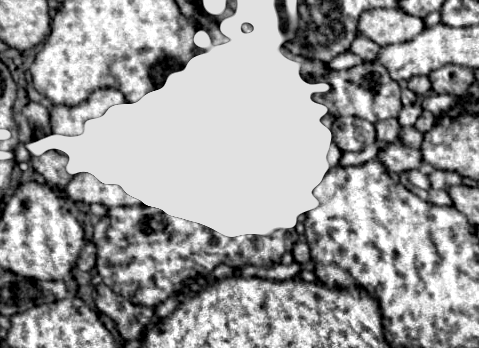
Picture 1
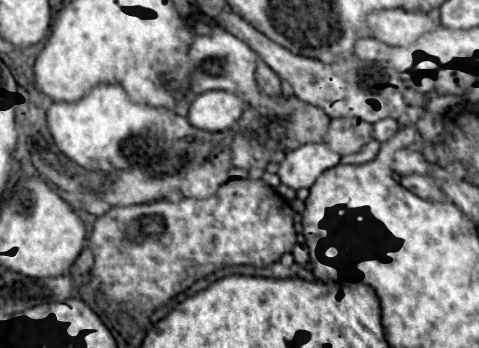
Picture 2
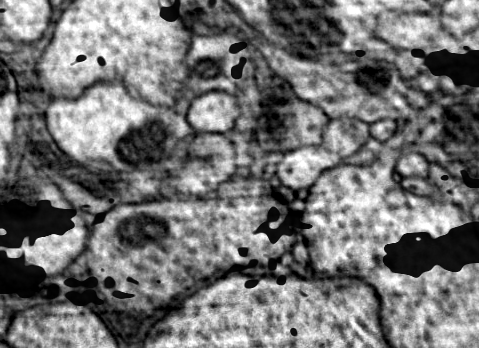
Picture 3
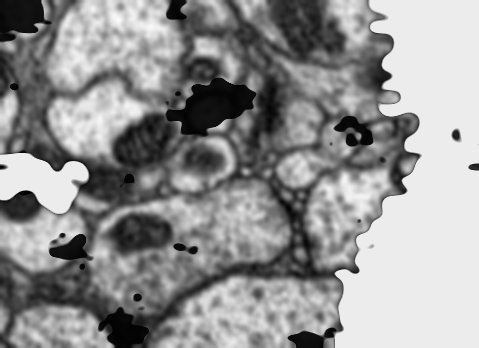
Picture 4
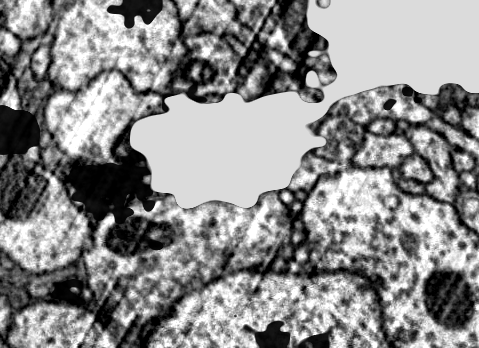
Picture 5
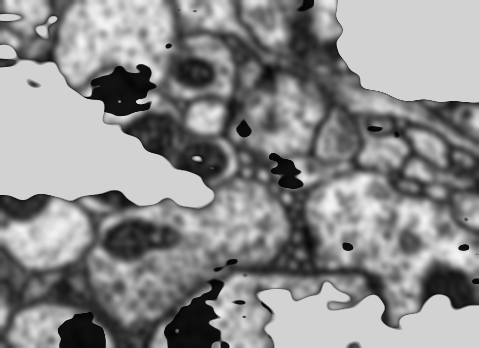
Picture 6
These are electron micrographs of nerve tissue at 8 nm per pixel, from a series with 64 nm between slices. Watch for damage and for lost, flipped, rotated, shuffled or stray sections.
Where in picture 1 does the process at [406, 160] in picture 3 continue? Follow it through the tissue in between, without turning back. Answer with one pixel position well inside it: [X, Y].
[398, 158]

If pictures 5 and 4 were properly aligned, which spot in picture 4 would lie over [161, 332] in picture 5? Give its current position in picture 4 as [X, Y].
[161, 332]

